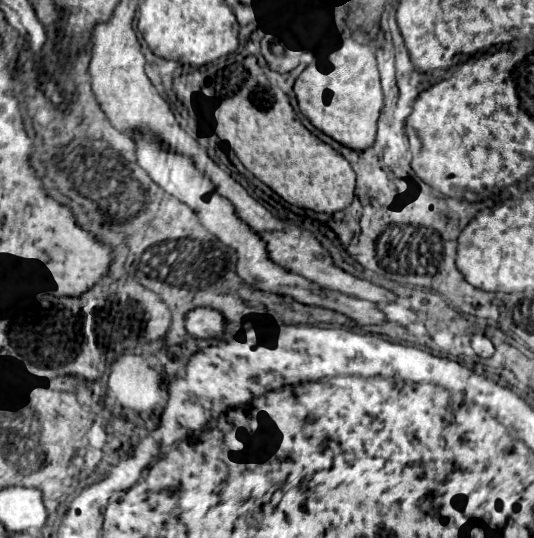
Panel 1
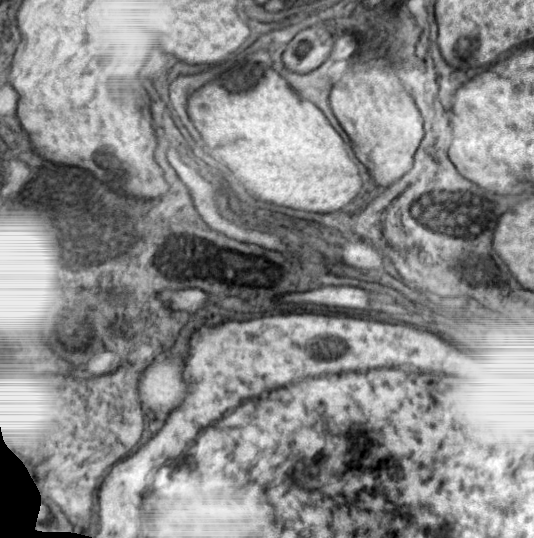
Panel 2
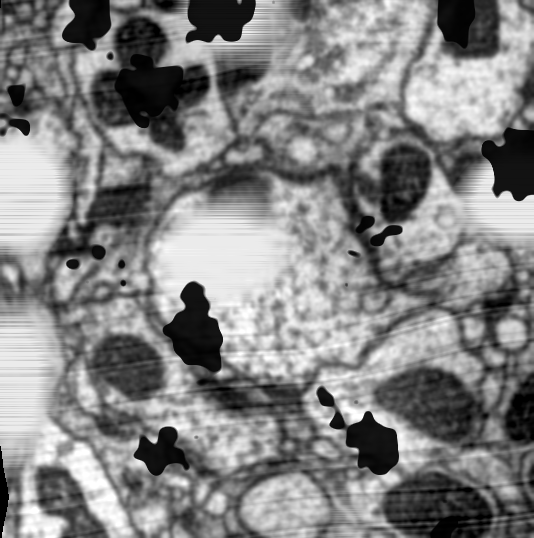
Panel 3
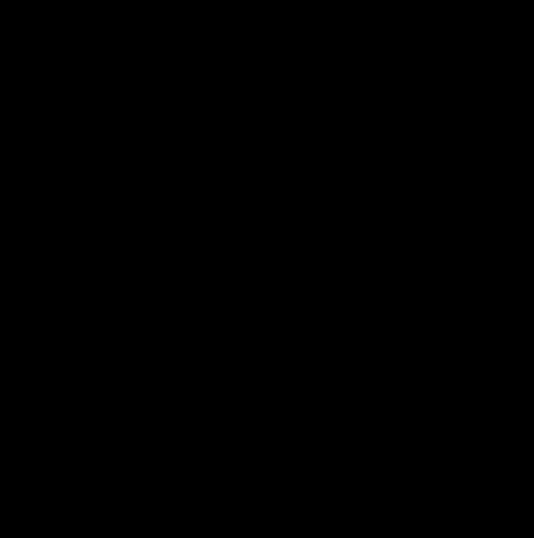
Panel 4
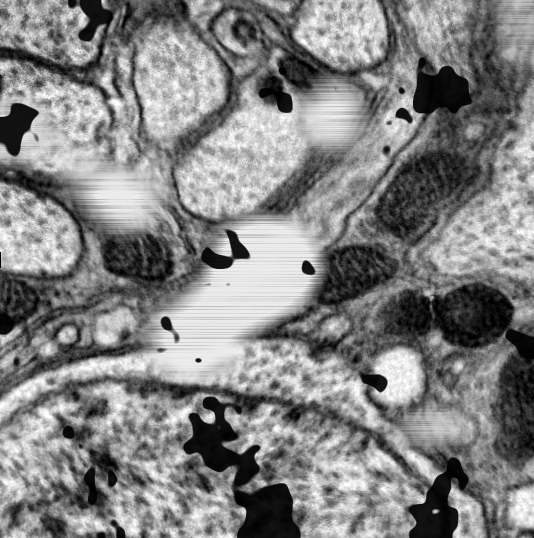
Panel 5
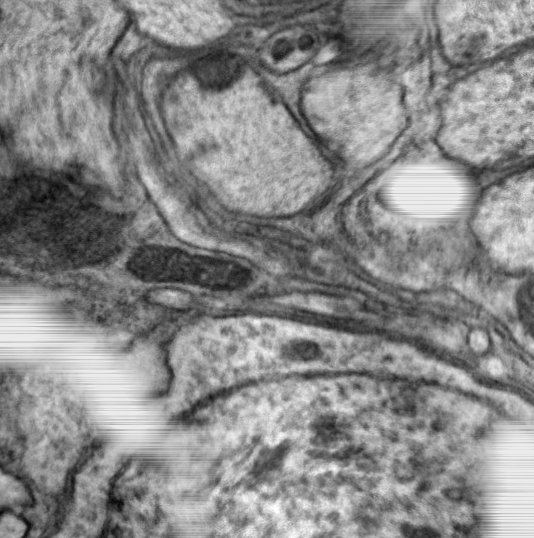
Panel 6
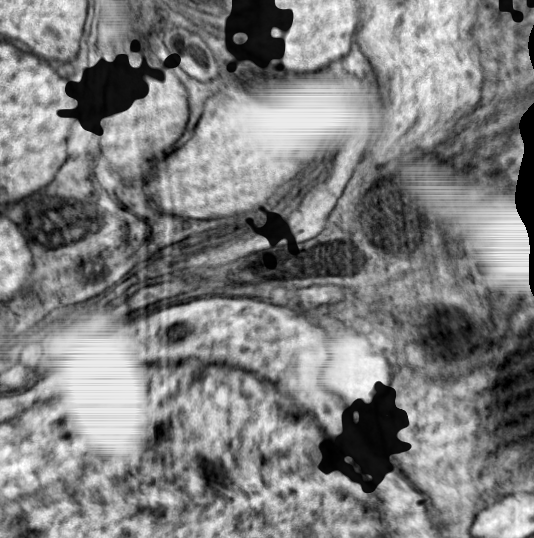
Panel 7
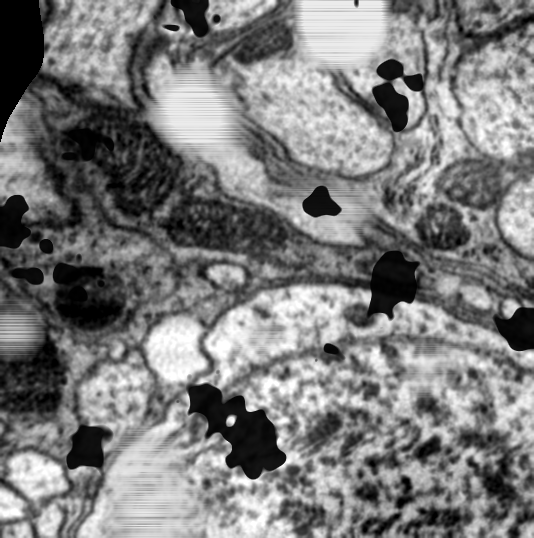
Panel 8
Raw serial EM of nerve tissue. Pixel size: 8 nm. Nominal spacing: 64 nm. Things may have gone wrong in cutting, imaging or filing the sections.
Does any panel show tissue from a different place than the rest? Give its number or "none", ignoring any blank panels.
3

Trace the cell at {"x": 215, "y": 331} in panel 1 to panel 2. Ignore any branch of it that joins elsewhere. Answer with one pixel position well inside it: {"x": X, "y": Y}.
{"x": 192, "y": 301}

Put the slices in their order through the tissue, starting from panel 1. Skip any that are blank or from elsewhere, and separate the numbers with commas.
1, 5, 8, 7, 6, 2

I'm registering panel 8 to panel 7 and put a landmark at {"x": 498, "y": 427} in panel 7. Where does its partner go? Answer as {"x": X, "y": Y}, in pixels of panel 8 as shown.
{"x": 43, "y": 384}

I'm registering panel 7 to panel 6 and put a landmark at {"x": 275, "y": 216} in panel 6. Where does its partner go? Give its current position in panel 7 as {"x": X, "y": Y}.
{"x": 217, "y": 218}

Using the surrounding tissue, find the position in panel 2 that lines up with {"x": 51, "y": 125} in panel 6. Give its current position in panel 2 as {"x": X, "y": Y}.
{"x": 78, "y": 127}

